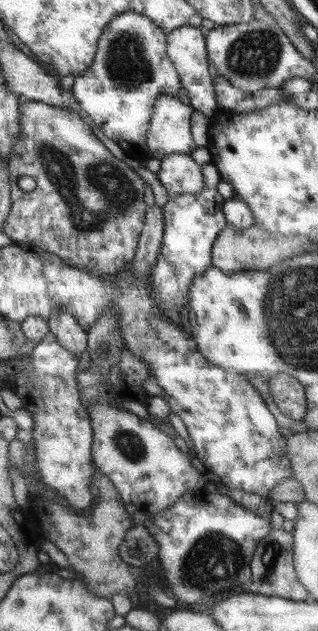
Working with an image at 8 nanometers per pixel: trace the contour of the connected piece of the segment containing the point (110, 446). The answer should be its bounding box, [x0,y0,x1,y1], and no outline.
[89,403,208,513]

